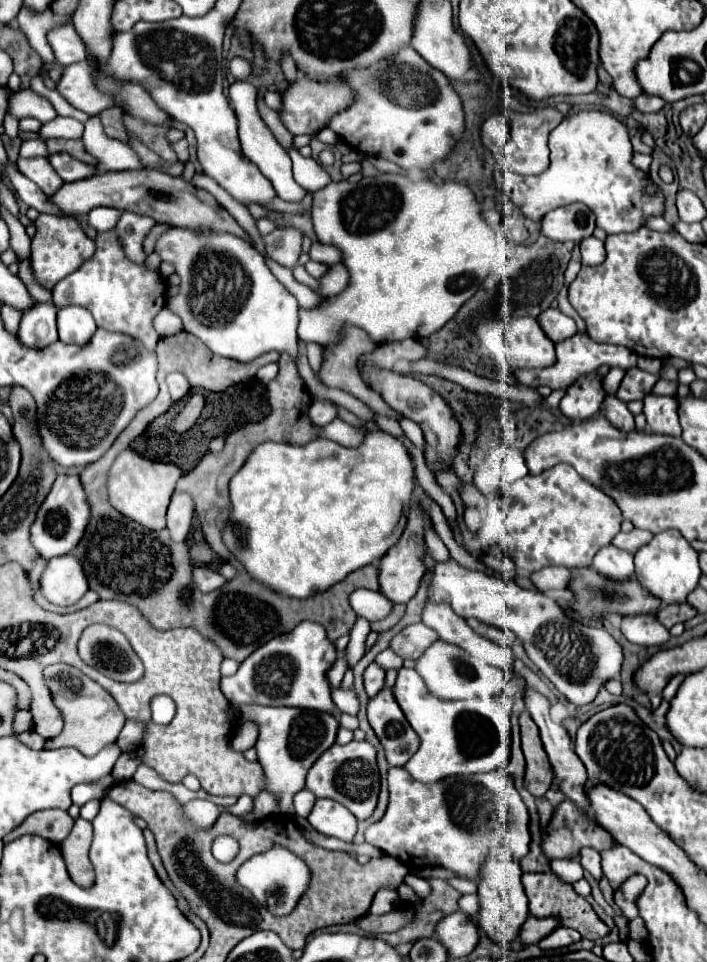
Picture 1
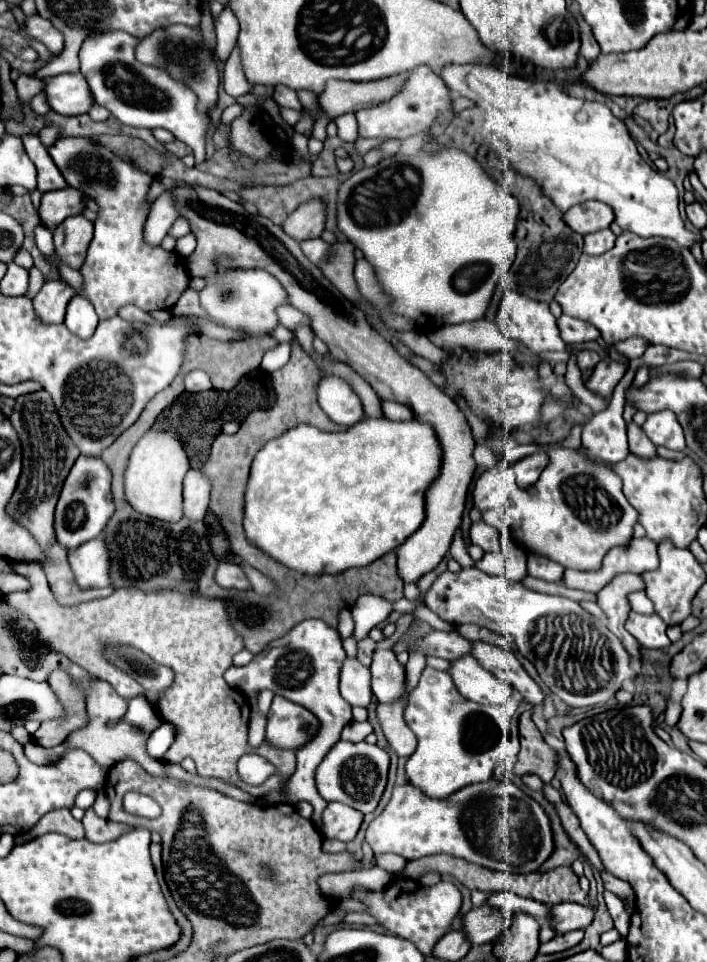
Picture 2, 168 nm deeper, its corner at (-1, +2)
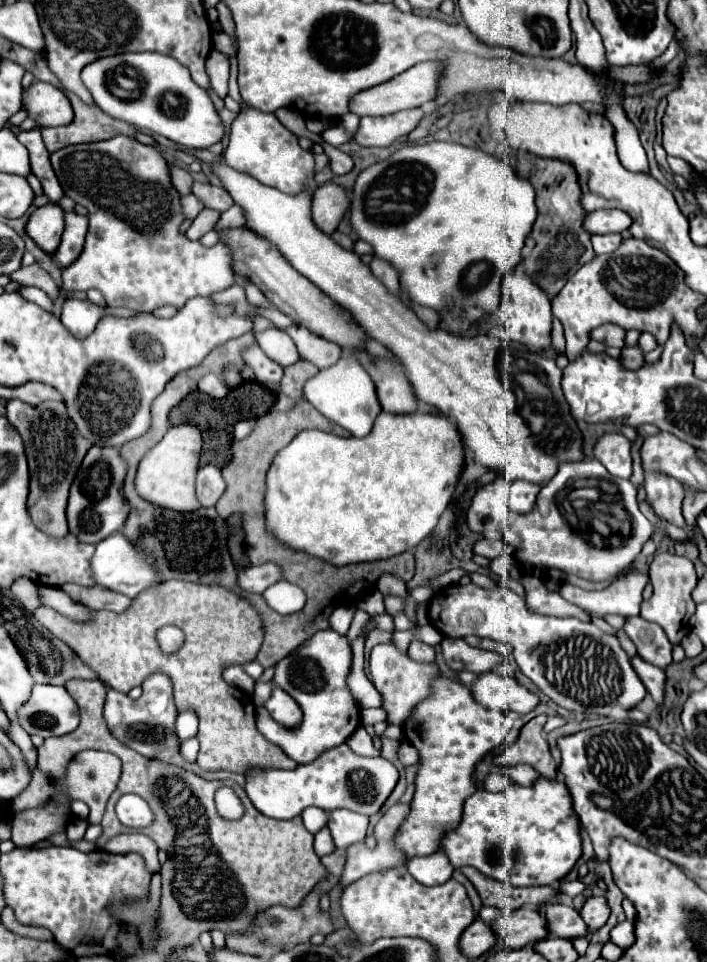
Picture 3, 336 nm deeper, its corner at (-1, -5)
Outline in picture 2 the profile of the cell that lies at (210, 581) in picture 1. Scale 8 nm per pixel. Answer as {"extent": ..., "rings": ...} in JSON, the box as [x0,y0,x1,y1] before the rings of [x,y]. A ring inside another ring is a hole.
{"extent":[216,562,250,590],"rings":[[[220,562],[216,570],[216,582],[224,588],[236,588],[236,590],[250,590],[250,580],[246,578],[240,564],[234,562]]]}

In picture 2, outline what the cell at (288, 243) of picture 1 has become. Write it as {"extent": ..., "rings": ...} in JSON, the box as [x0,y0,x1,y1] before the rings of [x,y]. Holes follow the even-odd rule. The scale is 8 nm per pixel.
{"extent":[282,198,326,240],"rings":[[[312,198],[304,204],[300,204],[282,224],[284,232],[292,238],[306,240],[306,238],[318,238],[324,232],[326,224],[326,206],[320,198]]]}

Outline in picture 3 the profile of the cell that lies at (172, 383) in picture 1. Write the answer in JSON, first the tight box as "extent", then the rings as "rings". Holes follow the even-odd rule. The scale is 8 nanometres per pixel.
{"extent":[198,373,228,399],"rings":[[[208,373],[208,375],[204,375],[204,379],[198,381],[198,391],[206,393],[206,395],[210,395],[214,399],[220,399],[220,397],[224,397],[228,393],[228,387],[222,385],[222,381],[216,375]]]}

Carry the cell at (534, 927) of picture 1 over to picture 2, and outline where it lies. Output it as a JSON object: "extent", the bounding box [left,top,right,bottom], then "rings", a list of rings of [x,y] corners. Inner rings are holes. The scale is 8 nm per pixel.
{"extent":[548,902,596,932],"rings":[[[564,902],[552,908],[552,918],[548,920],[550,926],[554,926],[558,932],[572,932],[582,930],[592,924],[596,914],[596,906],[582,906],[576,902]]]}

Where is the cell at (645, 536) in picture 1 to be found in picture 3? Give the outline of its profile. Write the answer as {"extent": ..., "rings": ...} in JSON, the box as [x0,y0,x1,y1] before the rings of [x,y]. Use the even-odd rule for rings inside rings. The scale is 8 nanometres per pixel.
{"extent":[560,561,650,617],"rings":[[[634,561],[624,575],[616,577],[602,591],[586,591],[572,583],[562,583],[560,595],[566,601],[582,607],[584,611],[596,617],[602,617],[608,613],[618,613],[618,615],[628,617],[628,615],[640,615],[642,589],[648,583],[650,583],[648,563]]]}

